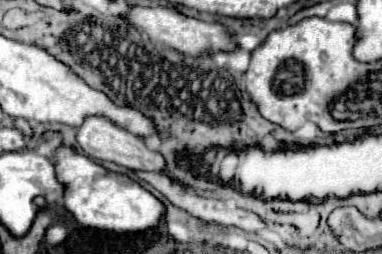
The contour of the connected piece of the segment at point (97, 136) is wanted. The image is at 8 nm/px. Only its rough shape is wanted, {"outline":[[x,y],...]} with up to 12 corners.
{"outline":[[86,116],[80,152],[128,170],[164,170],[164,158],[138,136]]}

